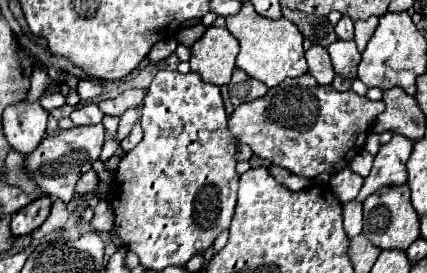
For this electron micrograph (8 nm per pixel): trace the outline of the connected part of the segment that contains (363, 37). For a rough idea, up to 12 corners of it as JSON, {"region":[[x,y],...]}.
{"region":[[378,19],[356,21],[356,45],[360,53],[366,49]]}

